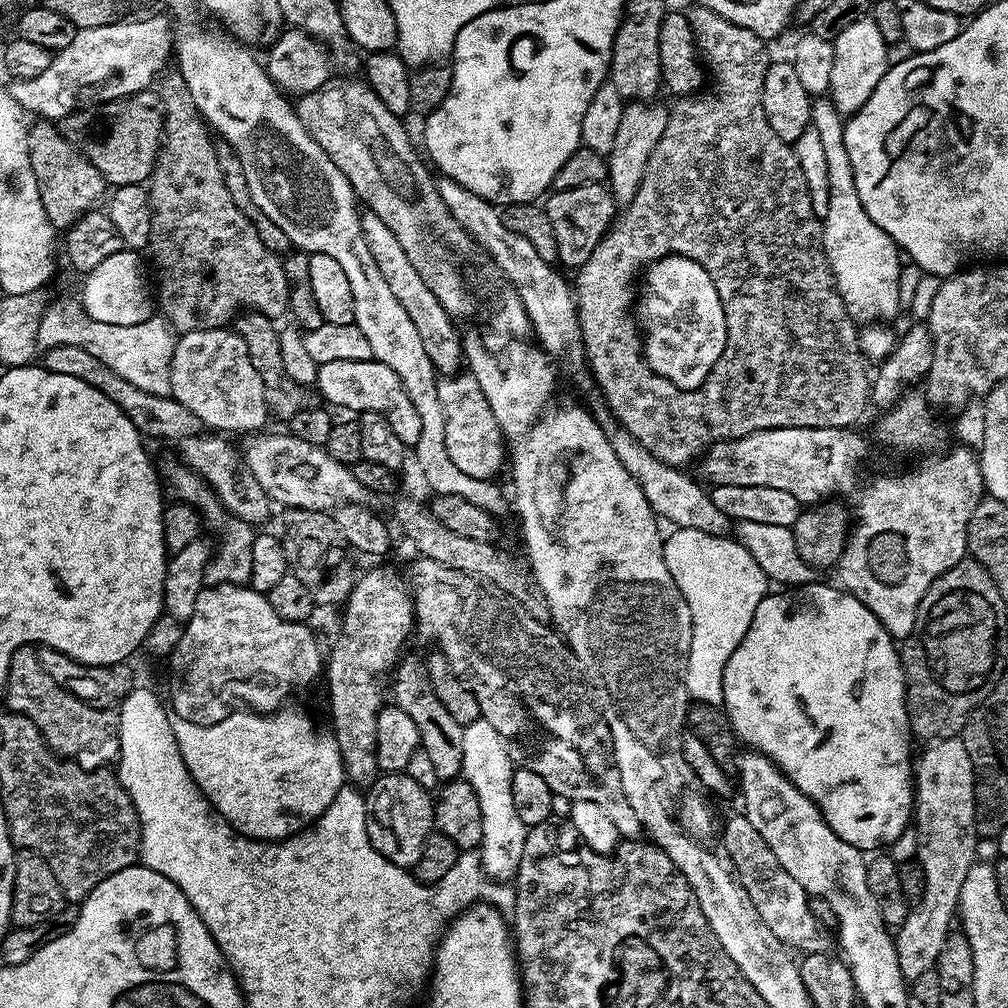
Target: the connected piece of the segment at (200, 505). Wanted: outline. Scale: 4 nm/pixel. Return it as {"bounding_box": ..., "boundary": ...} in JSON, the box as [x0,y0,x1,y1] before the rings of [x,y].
{"bounding_box":[158,458,254,585],"boundary":[[[173,458],[173,460],[166,461],[164,465],[161,463],[158,472],[162,477],[163,487],[167,489],[170,496],[170,491],[172,491],[171,499],[182,504],[191,504],[200,513],[203,523],[207,527],[209,524],[214,531],[220,532],[221,538],[224,539],[224,544],[219,545],[217,543],[215,545],[212,559],[208,562],[208,569],[204,572],[205,585],[247,585],[250,578],[252,551],[254,550],[254,546],[251,544],[254,535],[253,529],[244,521],[231,515],[228,509],[221,504],[219,498],[216,497],[216,493],[208,487],[206,481],[179,459]]]}

